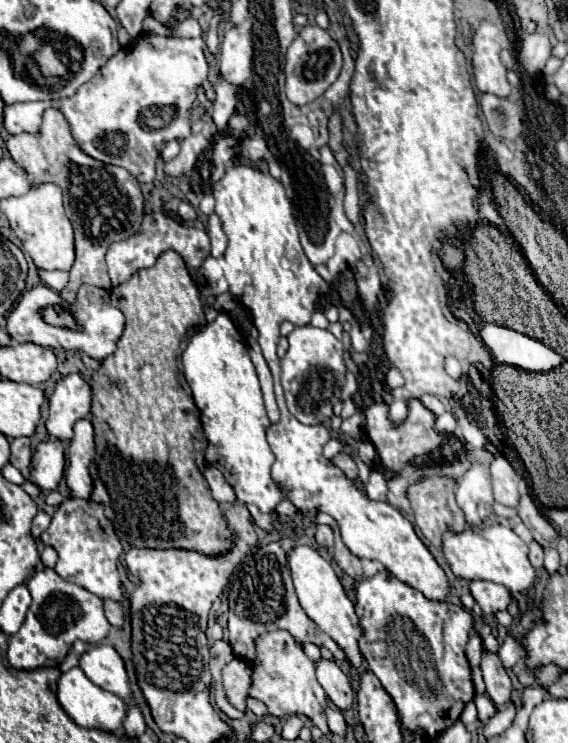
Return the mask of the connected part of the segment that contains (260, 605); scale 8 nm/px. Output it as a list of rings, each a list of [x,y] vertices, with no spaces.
[[[270,543],[246,555],[246,559],[238,565],[238,569],[232,575],[232,589],[230,589],[228,605],[230,605],[230,613],[228,613],[230,645],[236,657],[240,659],[254,659],[254,647],[252,647],[254,637],[264,631],[274,631],[274,629],[290,631],[292,637],[300,645],[308,641],[314,645],[324,645],[332,651],[334,659],[338,661],[344,659],[344,651],[338,647],[338,643],[330,635],[324,635],[324,631],[318,633],[316,623],[300,607],[294,587],[292,587],[288,557],[282,543]]]

